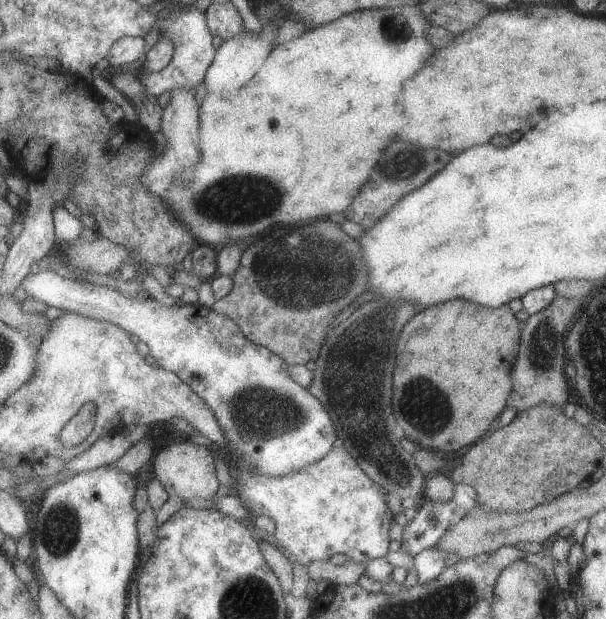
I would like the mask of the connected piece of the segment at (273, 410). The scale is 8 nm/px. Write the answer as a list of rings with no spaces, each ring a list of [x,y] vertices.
[[[42,269],[37,274],[28,275],[22,287],[32,298],[48,306],[59,307],[64,312],[82,313],[100,321],[110,321],[139,336],[150,347],[152,356],[162,368],[178,373],[214,408],[236,457],[242,457],[266,477],[284,477],[308,469],[310,465],[328,457],[341,443],[339,429],[331,410],[315,393],[307,387],[302,387],[302,384],[292,377],[292,364],[272,349],[248,339],[232,317],[221,314],[214,308],[206,307],[200,302],[170,307],[153,298],[141,302],[113,287],[95,282],[80,282],[75,277],[66,278],[50,269]]]

